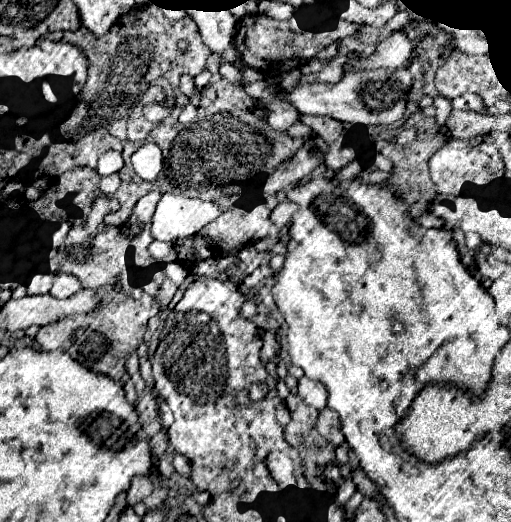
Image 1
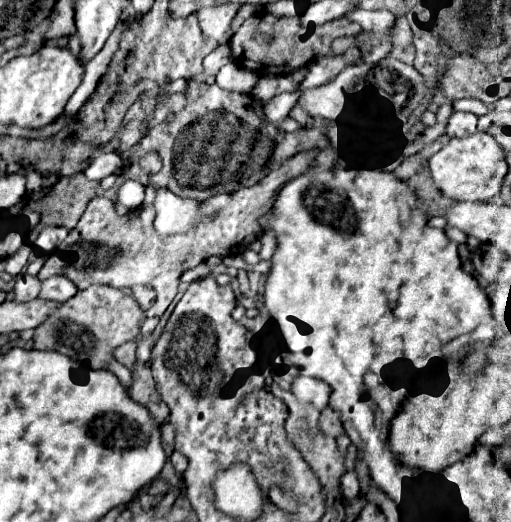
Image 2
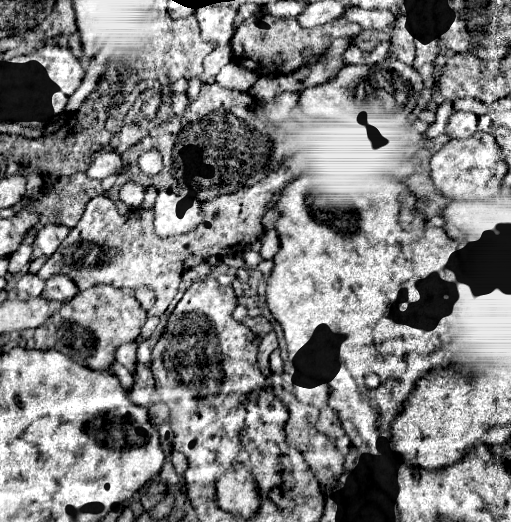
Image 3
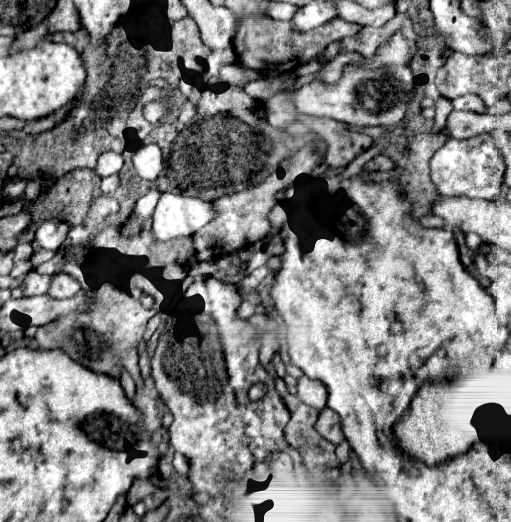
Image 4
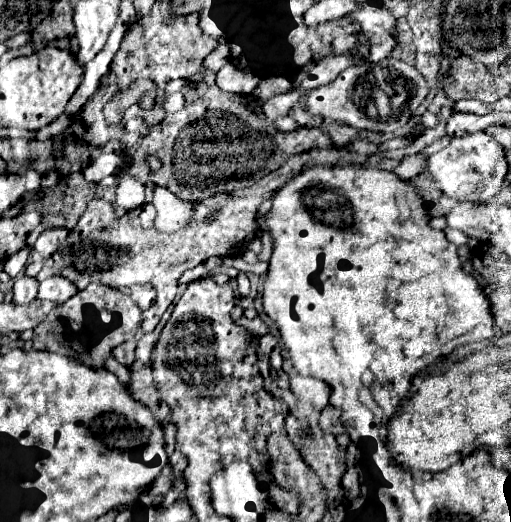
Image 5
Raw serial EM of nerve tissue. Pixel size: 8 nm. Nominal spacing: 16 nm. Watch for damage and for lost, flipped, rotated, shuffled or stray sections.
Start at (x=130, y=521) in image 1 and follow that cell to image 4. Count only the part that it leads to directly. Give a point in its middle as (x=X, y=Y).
(x=129, y=521)

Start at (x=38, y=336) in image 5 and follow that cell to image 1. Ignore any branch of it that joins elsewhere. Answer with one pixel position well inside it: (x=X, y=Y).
(x=100, y=341)

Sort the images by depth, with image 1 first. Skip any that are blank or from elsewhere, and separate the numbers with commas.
1, 4, 3, 2, 5

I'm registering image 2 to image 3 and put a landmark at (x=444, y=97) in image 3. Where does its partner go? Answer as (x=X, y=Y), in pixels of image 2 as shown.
(x=444, y=97)

